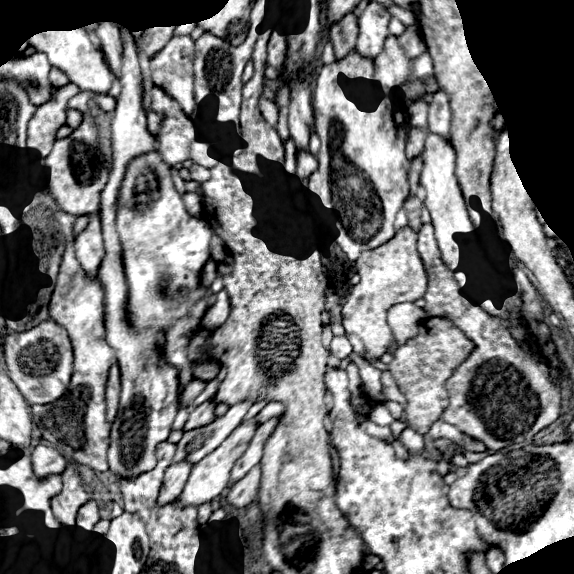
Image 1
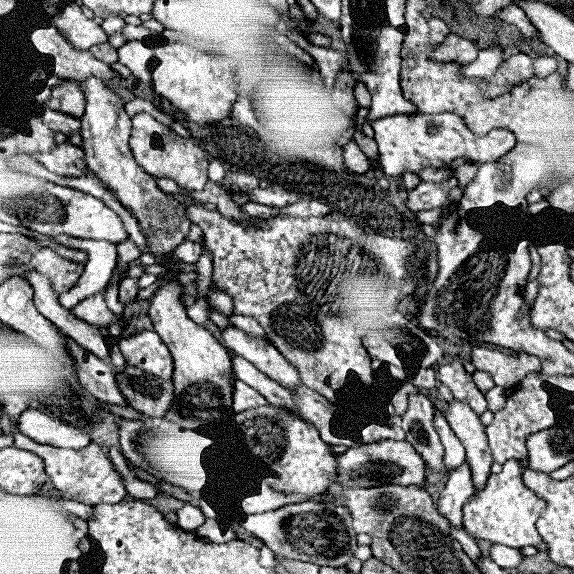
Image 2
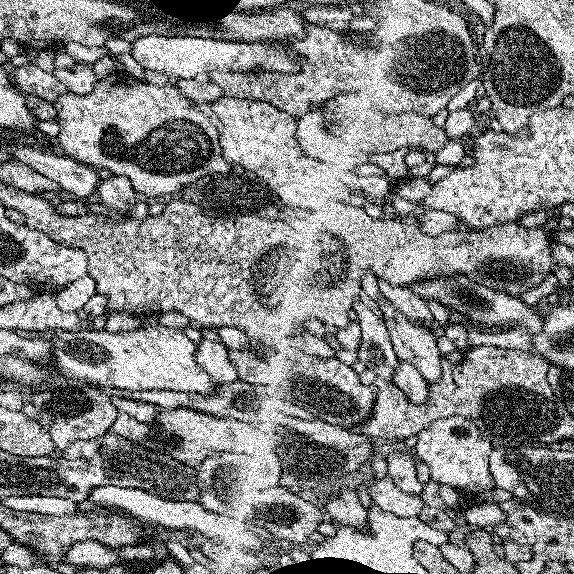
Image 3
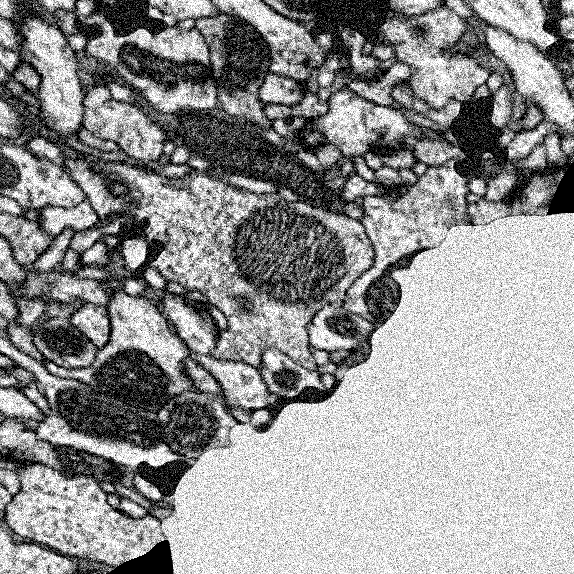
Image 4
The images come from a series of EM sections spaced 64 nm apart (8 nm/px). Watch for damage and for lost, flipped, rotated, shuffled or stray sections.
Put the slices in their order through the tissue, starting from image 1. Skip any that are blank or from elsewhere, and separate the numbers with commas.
1, 3, 4, 2

